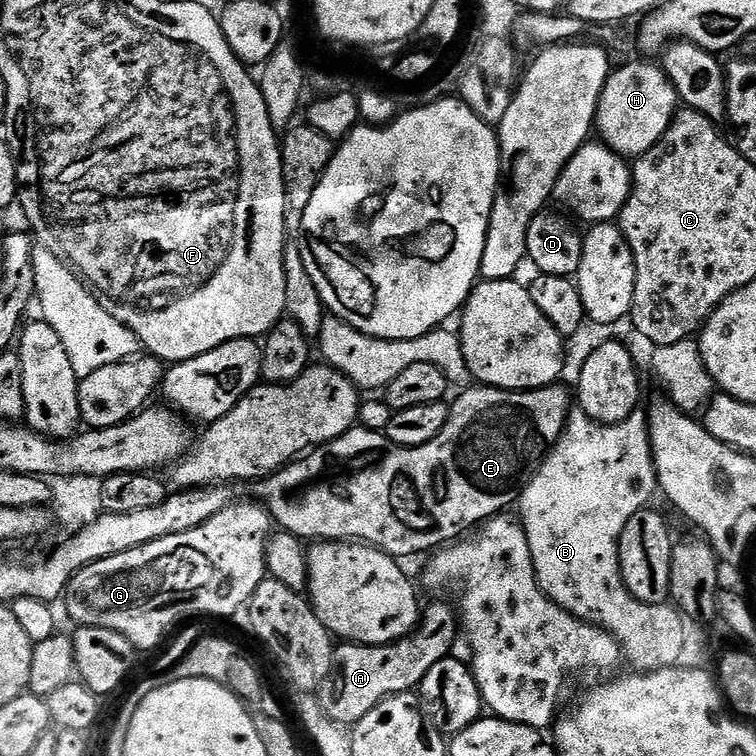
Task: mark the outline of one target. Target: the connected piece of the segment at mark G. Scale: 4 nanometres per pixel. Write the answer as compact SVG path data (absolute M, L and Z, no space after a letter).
M249 500L228 504L226 510L214 514L202 526L186 530L186 534L170 534L86 566L66 589L68 612L77 620L75 623L117 631L132 643L133 649L148 652L163 642L164 635L175 624L191 616L232 616L239 608L241 611L266 578L268 538L274 531L274 521L267 508Z

